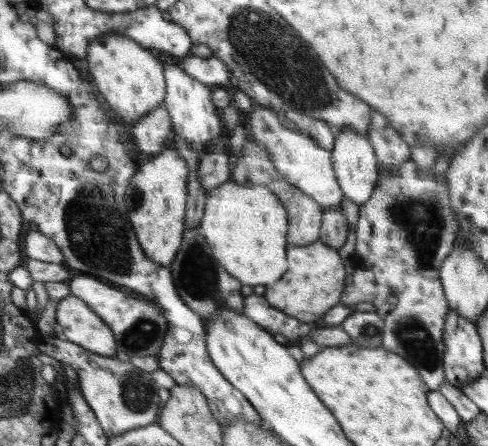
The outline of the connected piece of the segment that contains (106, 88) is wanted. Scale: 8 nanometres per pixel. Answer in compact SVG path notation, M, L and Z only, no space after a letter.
M104 33L103 36L95 39L88 48L88 55L86 56L88 61L88 71L90 75L93 77L93 81L95 81L95 85L97 86L97 90L99 90L99 94L103 96L105 101L107 101L108 107L110 107L113 111L112 114L116 118L119 123L123 123L125 126L131 127L133 124L137 123L140 118L143 116L149 115L149 113L153 112L154 109L161 107L161 103L163 103L163 97L165 96L165 80L163 79L163 65L157 61L157 57L155 55L151 55L149 51L145 51L145 48L142 45L139 45L139 42L123 35L122 33Z

